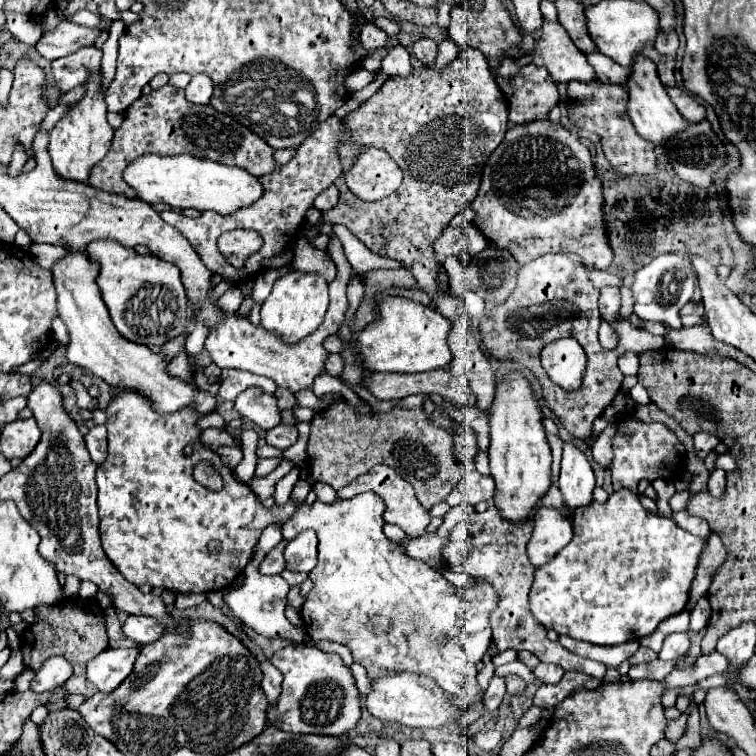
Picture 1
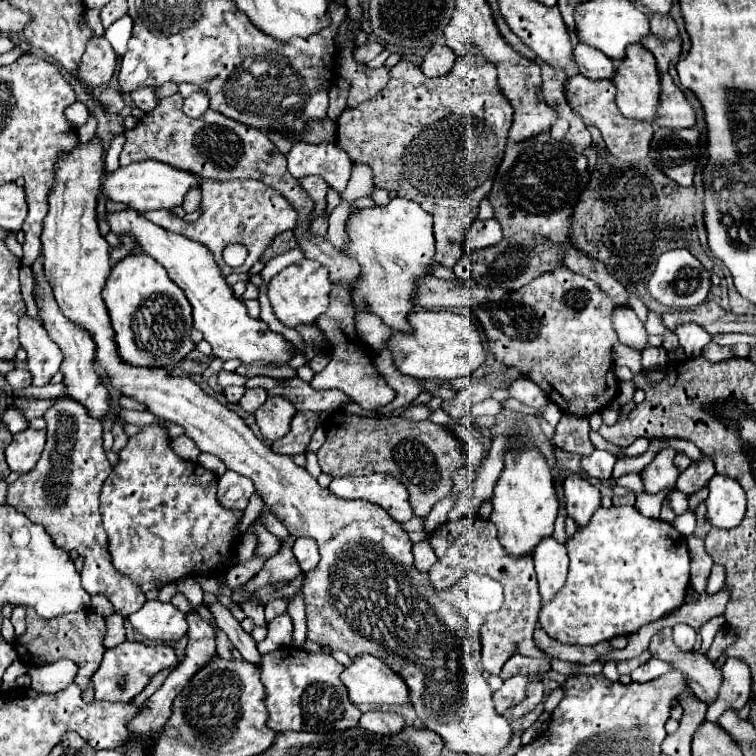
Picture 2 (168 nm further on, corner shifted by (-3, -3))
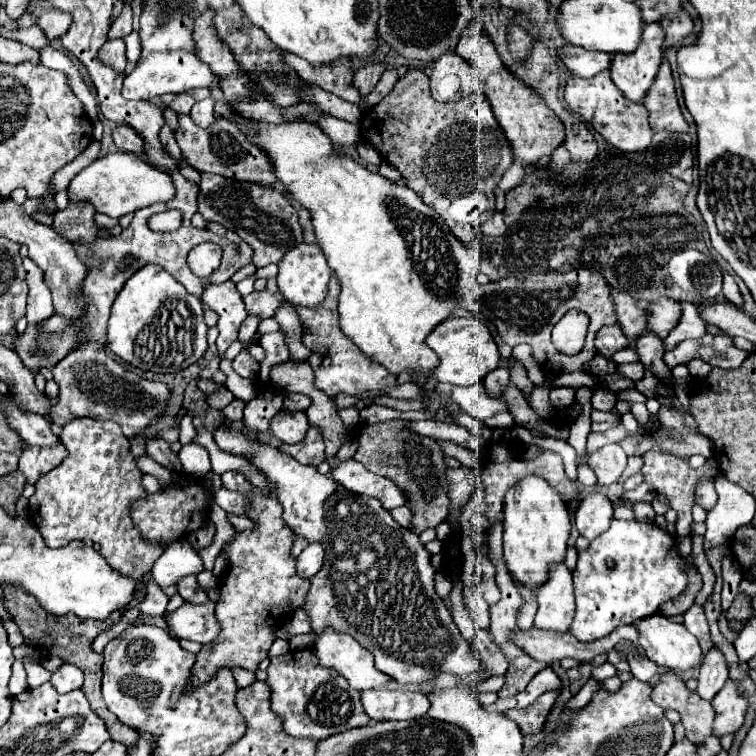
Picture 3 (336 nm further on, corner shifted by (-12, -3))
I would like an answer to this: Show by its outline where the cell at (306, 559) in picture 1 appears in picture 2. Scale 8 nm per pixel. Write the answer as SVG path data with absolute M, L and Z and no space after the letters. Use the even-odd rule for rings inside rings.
M301 537L295 541L293 545L293 555L297 557L299 567L303 569L303 573L311 571L317 567L319 563L319 551L317 551L317 543L309 537Z

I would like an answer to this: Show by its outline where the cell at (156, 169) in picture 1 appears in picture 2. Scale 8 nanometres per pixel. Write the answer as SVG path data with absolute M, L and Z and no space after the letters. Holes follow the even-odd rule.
M147 159L147 161L131 163L127 167L117 167L113 173L105 171L103 183L101 183L101 195L105 195L107 201L119 201L119 203L125 203L129 209L145 213L153 209L179 207L189 187L199 187L197 177L191 177L191 173L175 169L167 163Z

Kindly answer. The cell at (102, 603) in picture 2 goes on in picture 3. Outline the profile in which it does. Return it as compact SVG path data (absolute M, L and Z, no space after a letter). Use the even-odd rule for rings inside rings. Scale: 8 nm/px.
M208 601L204 605L192 605L184 603L176 611L164 613L166 627L172 635L178 639L188 639L196 643L210 643L218 635L218 623L214 617L214 601Z

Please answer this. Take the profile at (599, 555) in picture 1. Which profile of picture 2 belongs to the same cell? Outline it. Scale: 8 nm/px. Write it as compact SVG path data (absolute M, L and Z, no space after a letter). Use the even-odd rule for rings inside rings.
M599 507L591 523L587 527L579 527L577 533L567 539L567 555L571 561L567 583L553 601L543 605L539 611L541 627L549 637L561 643L601 643L619 635L631 635L639 627L679 609L685 601L689 587L689 551L685 537L661 519L643 517L635 507Z

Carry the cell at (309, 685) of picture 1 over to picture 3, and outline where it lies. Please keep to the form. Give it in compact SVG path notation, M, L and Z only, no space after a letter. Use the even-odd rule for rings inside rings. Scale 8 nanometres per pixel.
M312 647L288 651L280 657L272 657L270 661L272 663L268 667L266 679L272 691L270 703L288 735L320 741L340 731L364 727L370 723L360 703L360 693L350 689L348 681L338 671L322 667Z

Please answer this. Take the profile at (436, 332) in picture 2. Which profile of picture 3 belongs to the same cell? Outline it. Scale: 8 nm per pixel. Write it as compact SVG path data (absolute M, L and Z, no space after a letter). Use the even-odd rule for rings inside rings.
M448 317L428 335L428 347L432 347L440 359L432 377L438 383L450 385L474 385L482 381L500 363L500 353L492 333L476 317Z

